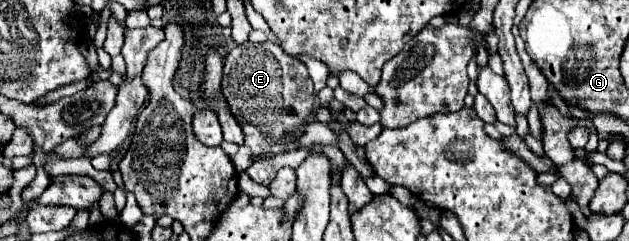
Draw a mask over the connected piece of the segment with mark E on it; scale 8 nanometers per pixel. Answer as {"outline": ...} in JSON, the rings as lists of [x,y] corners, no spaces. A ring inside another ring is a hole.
{"outline":[[[246,42],[226,56],[222,94],[242,126],[244,146],[250,148],[252,160],[262,158],[264,150],[276,146],[286,134],[296,132],[314,112],[314,86],[304,62],[284,54],[280,46],[272,42]]]}

